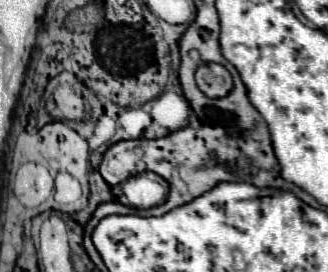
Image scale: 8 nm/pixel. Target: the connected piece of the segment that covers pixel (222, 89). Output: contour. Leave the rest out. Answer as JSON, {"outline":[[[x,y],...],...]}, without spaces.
{"outline":[[[202,64],[196,70],[196,82],[206,96],[226,96],[232,88],[232,76],[222,64]]]}

